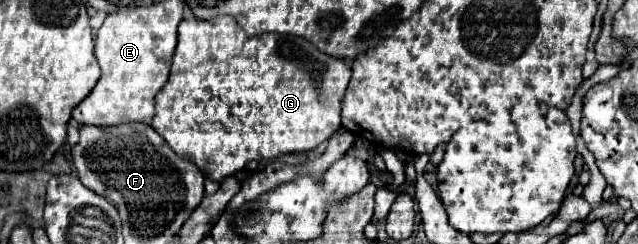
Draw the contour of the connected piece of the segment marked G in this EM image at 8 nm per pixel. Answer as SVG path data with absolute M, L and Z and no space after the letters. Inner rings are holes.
M234 17L184 19L178 27L178 47L168 83L156 95L152 127L182 159L192 161L204 177L222 181L236 175L248 161L274 159L284 153L316 149L340 129L340 103L352 69L336 57L324 55L296 35L266 33L248 37Z

